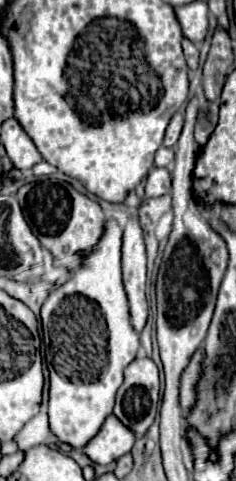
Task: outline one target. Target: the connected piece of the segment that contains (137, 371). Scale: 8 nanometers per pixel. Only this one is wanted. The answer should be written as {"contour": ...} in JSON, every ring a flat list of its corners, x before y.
{"contour":[[135,358,125,368,125,382,121,384,121,388,117,392,117,402,115,402,113,414,125,426,129,426,135,434,145,434,157,416,157,406,159,406,159,372,157,372,157,366,151,358]]}

